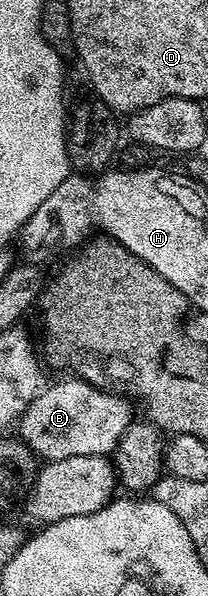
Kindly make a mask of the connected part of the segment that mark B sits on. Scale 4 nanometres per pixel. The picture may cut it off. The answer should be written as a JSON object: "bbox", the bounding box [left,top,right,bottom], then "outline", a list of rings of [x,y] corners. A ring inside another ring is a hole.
{"bbox":[18,378,134,462],"outline":[[[68,378],[72,380],[60,380],[57,384],[52,384],[45,387],[43,390],[36,393],[36,397],[28,403],[28,408],[22,415],[20,415],[18,421],[18,432],[19,439],[23,440],[24,445],[28,447],[33,456],[39,458],[41,461],[47,462],[49,460],[61,460],[62,458],[74,458],[78,454],[90,454],[91,456],[108,456],[112,454],[115,448],[119,444],[119,439],[122,438],[122,434],[127,430],[134,422],[134,416],[132,416],[132,408],[123,400],[120,396],[115,396],[115,391],[112,390],[101,390],[96,388],[93,384],[87,384],[85,380],[79,378]]]}

